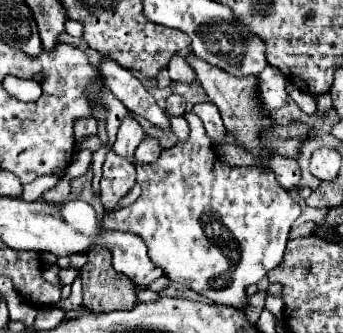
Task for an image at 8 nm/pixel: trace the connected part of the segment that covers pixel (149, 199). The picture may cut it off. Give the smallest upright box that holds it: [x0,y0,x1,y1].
[103,112,301,308]

